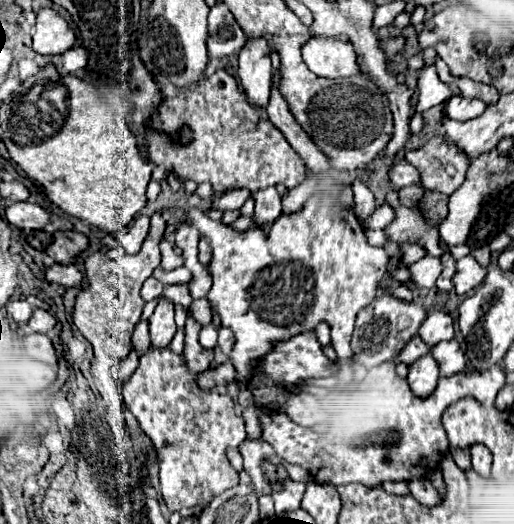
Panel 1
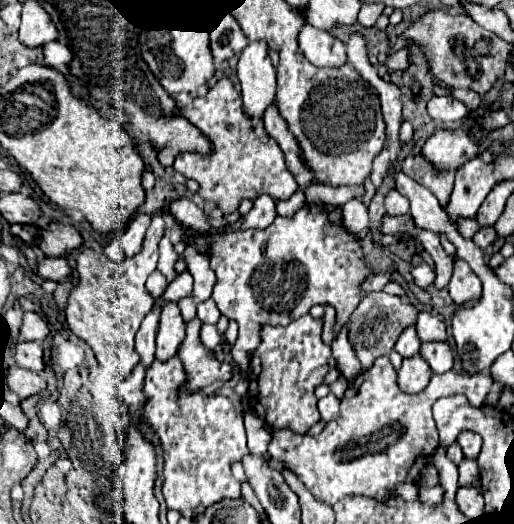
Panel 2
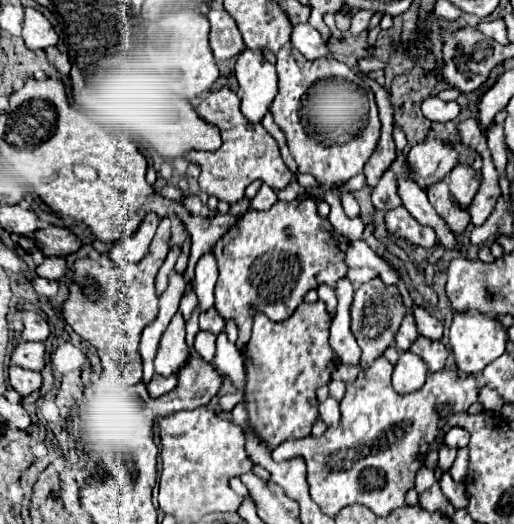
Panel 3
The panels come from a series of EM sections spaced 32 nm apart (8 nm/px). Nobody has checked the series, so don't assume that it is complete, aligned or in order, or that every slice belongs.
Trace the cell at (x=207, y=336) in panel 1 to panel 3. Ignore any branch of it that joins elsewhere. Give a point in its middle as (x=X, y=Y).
(x=205, y=345)

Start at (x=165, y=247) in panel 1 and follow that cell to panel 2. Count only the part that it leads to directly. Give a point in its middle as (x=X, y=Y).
(x=168, y=257)

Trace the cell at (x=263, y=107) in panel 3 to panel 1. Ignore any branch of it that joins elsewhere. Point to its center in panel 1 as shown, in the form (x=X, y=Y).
(x=255, y=62)

